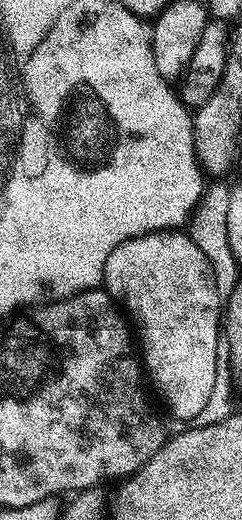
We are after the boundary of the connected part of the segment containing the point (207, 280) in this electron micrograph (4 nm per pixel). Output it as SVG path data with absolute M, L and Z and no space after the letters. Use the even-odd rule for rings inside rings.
M167 230L165 232L150 232L147 236L137 236L128 242L117 247L112 252L106 263L106 270L103 276L105 291L114 297L115 301L124 309L125 315L132 321L133 327L136 329L137 339L140 341L140 359L144 365L145 371L148 373L148 380L151 385L158 387L158 392L162 395L164 403L170 407L170 412L178 420L190 420L186 422L194 422L202 411L211 407L212 401L215 399L214 387L218 384L218 348L220 352L220 325L224 319L224 304L220 299L220 290L214 281L212 274L212 266L208 262L208 258L204 258L204 254L200 250L200 246L196 246L196 242L190 239L189 235L182 230Z

